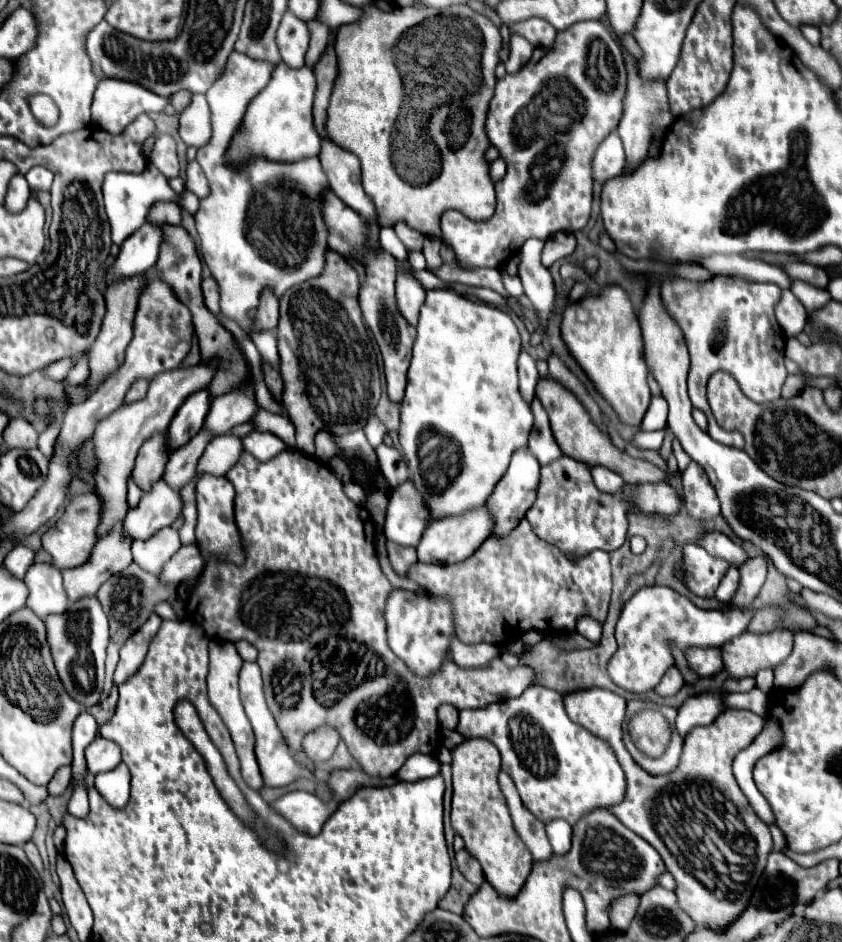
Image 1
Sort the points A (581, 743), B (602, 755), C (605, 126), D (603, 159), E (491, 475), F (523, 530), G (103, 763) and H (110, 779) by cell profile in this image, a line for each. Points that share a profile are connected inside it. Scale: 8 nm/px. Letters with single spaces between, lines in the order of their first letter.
A B
C
D
E
F
G
H

